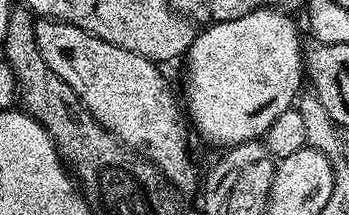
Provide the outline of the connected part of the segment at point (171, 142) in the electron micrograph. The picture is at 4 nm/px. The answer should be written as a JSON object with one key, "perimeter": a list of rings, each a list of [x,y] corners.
{"perimeter":[[[41,18],[36,25],[36,41],[38,53],[74,89],[74,93],[82,101],[82,105],[100,124],[116,139],[120,140],[129,151],[135,151],[141,159],[147,159],[158,168],[164,180],[181,196],[197,194],[198,175],[196,179],[196,163],[188,152],[188,137],[182,124],[182,111],[176,105],[168,83],[159,66],[151,59],[138,53],[130,53],[130,49],[118,49],[118,45],[110,45],[110,41],[102,41],[98,36],[86,33],[69,23],[61,23],[58,19]]]}

